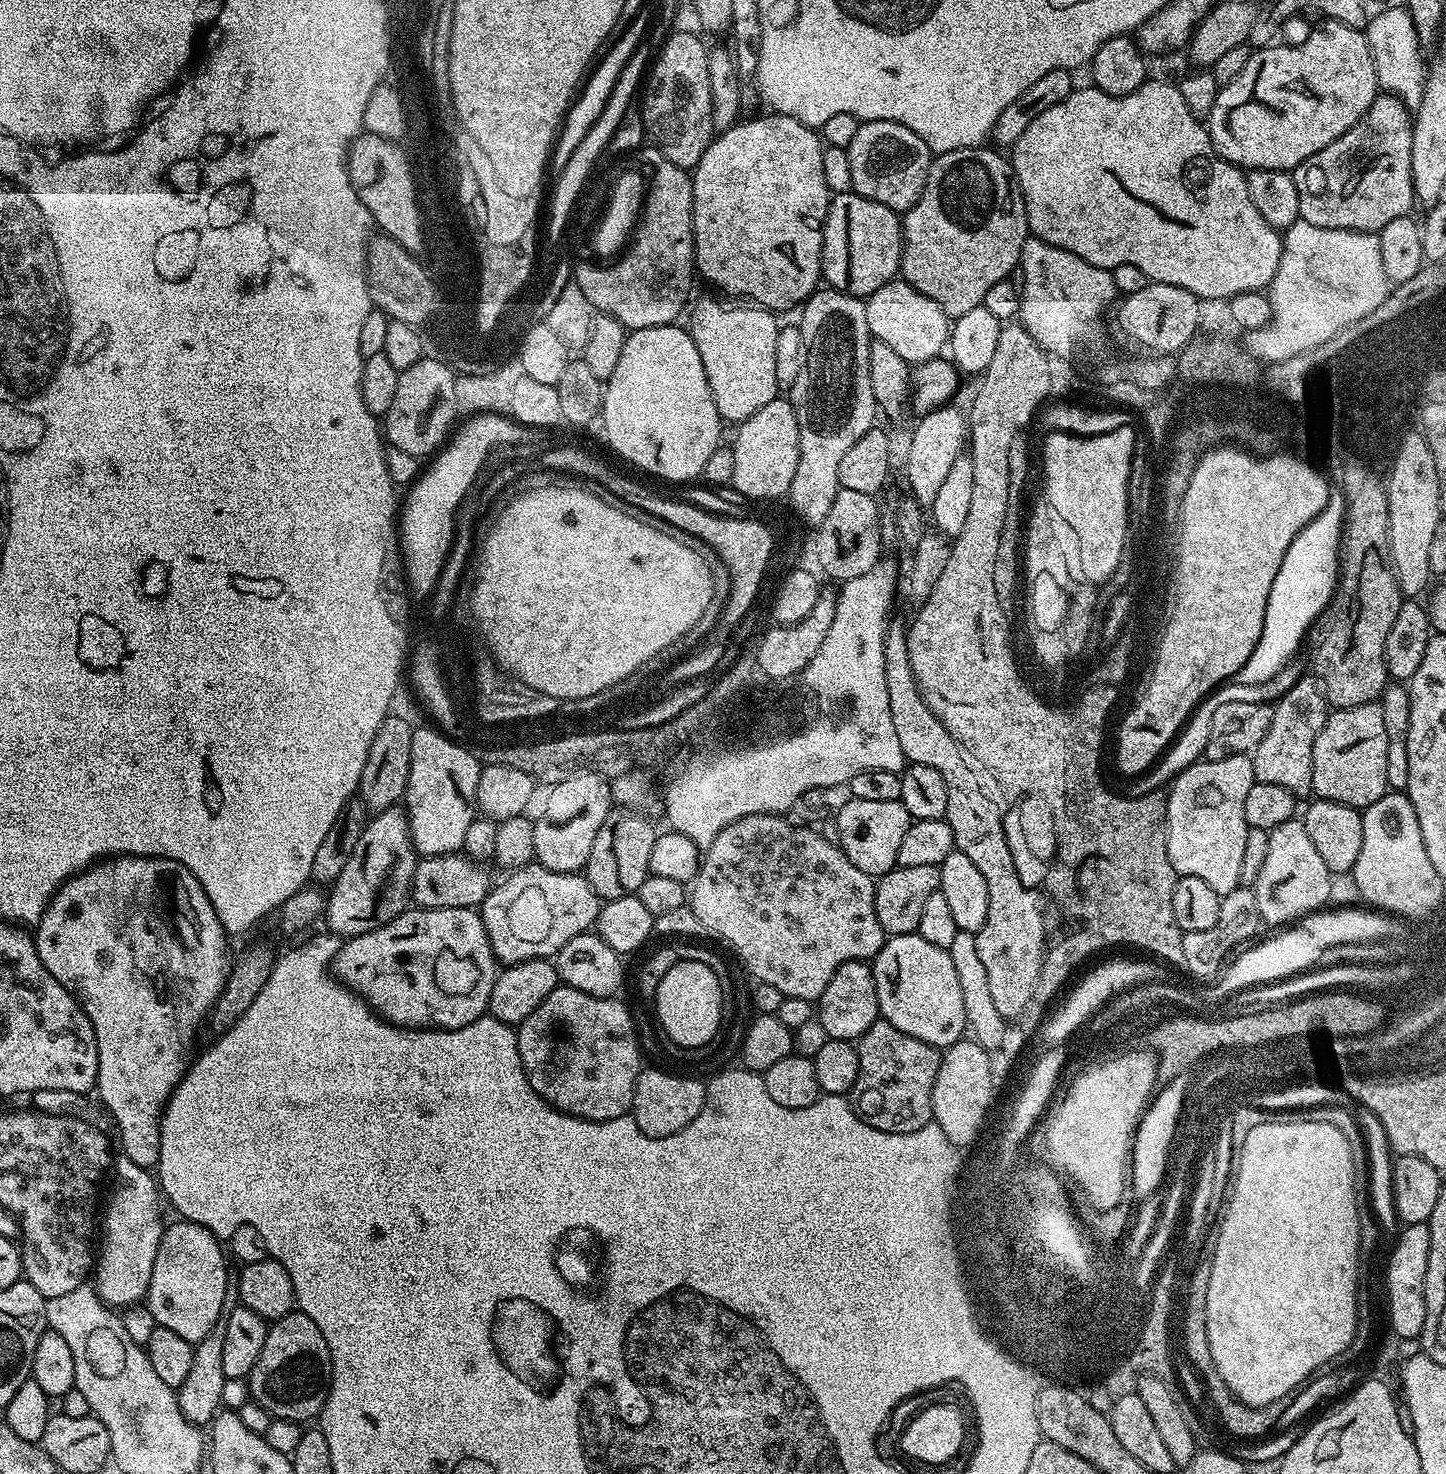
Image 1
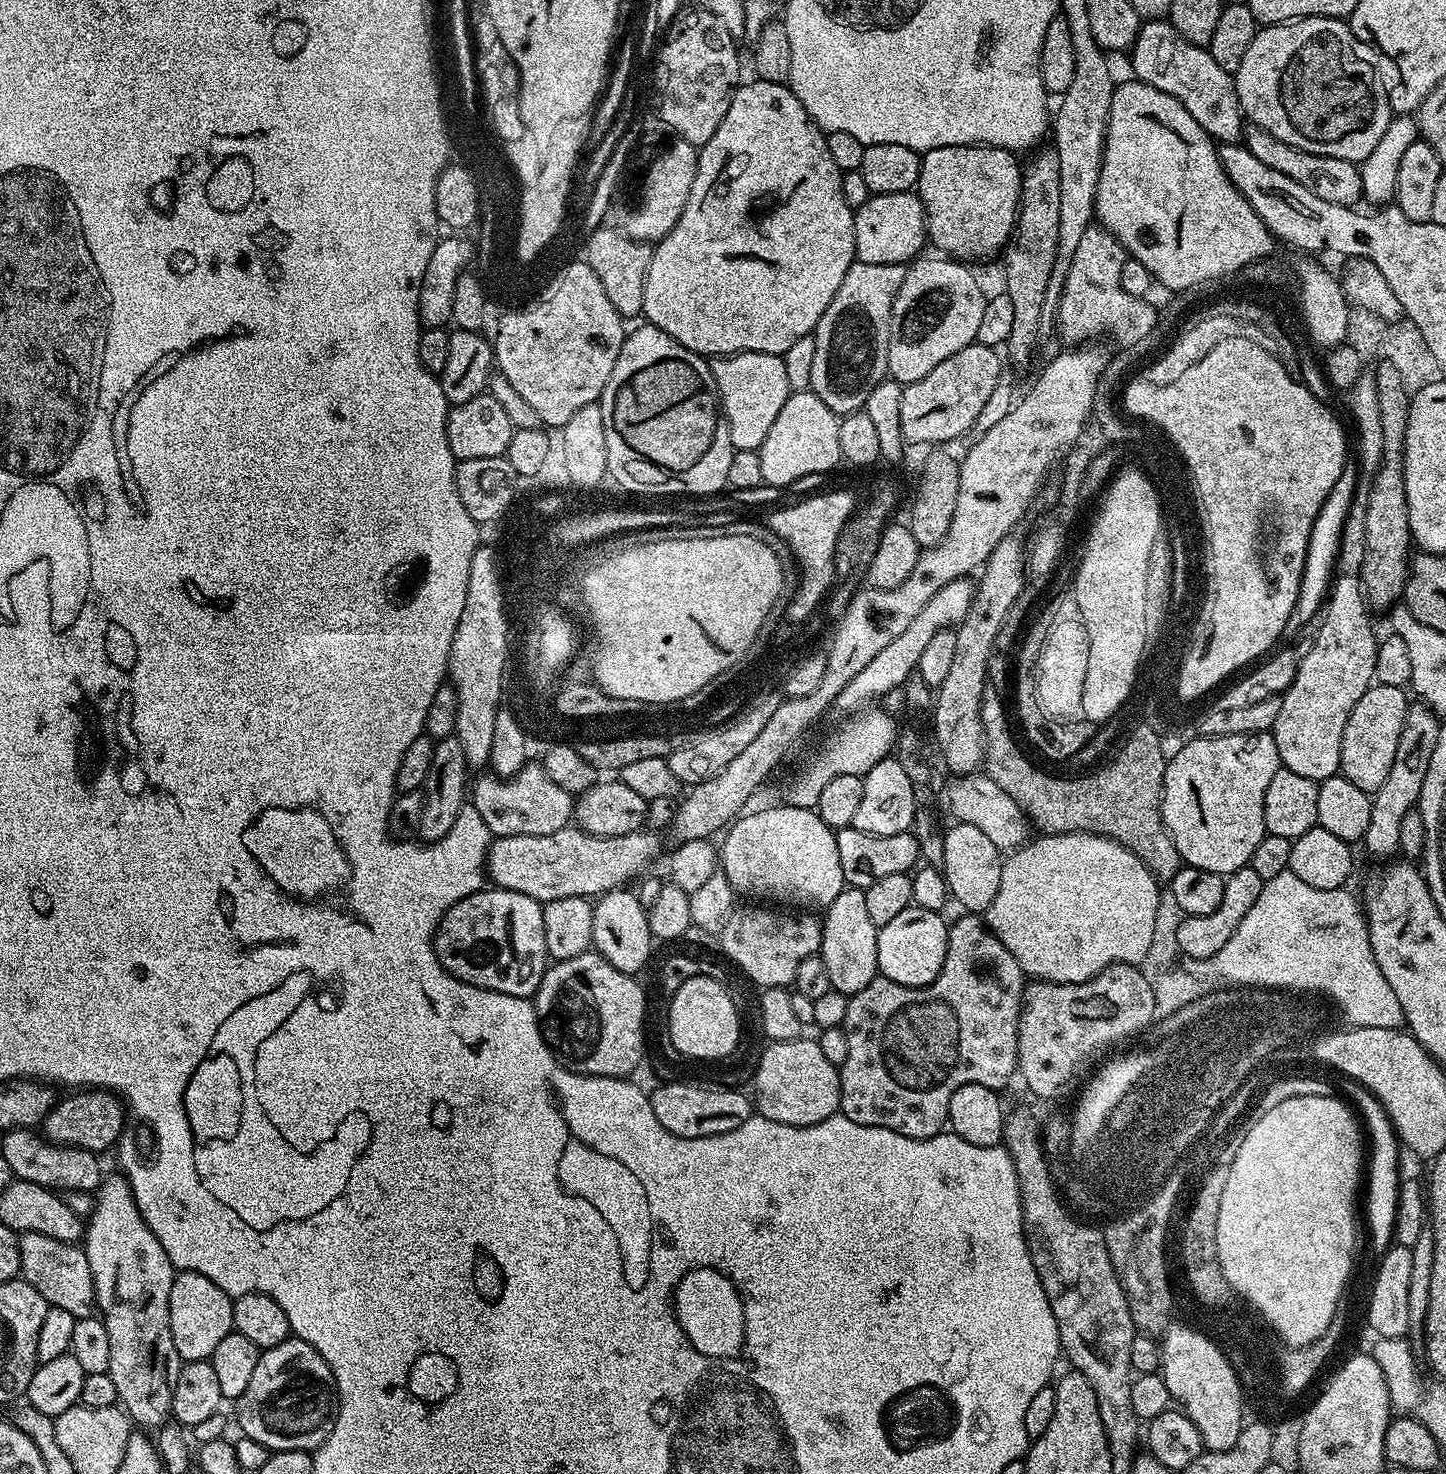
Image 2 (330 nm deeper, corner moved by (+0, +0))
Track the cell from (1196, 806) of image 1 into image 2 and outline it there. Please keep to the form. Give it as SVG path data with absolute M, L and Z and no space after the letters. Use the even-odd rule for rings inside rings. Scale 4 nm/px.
M1271 732L1196 736L1189 744L1181 743L1171 753L1164 775L1164 798L1160 809L1170 838L1187 867L1217 872L1227 877L1251 861L1258 842L1264 837L1264 791L1270 778L1281 768L1278 746Z

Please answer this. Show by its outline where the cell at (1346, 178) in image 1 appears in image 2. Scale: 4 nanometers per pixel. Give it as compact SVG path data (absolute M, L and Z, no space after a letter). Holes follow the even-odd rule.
M1255 126L1245 127L1242 133L1242 144L1250 150L1250 154L1254 154L1254 158L1258 158L1258 162L1262 162L1262 166L1270 166L1270 170L1278 170L1278 174L1286 174L1286 178L1298 182L1298 186L1306 186L1310 194L1318 194L1318 198L1326 202L1349 206L1361 203L1364 183L1360 177L1359 167L1351 160L1303 152L1274 138L1274 134Z

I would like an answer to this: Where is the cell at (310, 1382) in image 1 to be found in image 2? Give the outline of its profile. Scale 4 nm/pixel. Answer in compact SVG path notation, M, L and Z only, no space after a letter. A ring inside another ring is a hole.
M289 1338L278 1342L278 1346L263 1349L258 1358L258 1366L254 1366L254 1375L250 1377L246 1390L242 1390L239 1400L235 1401L236 1420L240 1423L240 1432L254 1438L254 1442L262 1442L274 1452L282 1450L306 1450L312 1452L320 1447L322 1442L334 1430L334 1422L340 1409L340 1395L336 1389L336 1379L326 1366L322 1354L314 1350L306 1342Z

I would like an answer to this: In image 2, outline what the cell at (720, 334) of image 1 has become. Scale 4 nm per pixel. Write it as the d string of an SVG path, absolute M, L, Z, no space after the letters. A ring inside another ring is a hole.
M736 352L711 361L714 382L718 386L720 407L728 419L730 442L735 451L757 451L766 442L778 410L788 401L790 389L786 382L786 362L783 356L761 352Z

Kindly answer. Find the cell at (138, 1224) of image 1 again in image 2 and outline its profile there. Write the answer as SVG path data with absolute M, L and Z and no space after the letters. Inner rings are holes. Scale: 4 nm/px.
M117 1174L109 1180L107 1177L94 1195L95 1204L91 1216L86 1220L82 1247L94 1278L96 1308L106 1326L106 1334L110 1334L107 1374L114 1378L114 1386L120 1395L119 1403L133 1425L144 1430L157 1430L170 1420L174 1382L178 1382L182 1363L178 1350L174 1350L174 1338L170 1334L170 1286L174 1269L166 1250L162 1250L162 1242L158 1242L150 1226L146 1226L134 1202L132 1187L123 1175Z

